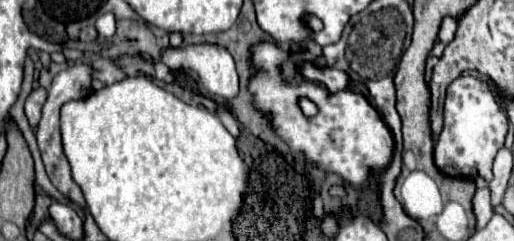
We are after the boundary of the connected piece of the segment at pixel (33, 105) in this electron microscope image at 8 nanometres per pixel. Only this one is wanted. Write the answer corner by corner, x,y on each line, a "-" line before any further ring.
44,88
32,90
32,94
26,98
24,110
26,110
26,118
28,118
28,122
30,122
32,128
36,128
38,122
40,122
40,112
42,112
44,100
46,100
46,90

